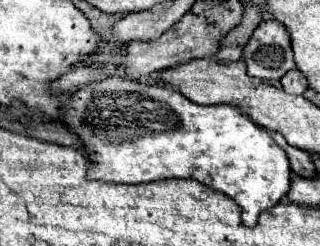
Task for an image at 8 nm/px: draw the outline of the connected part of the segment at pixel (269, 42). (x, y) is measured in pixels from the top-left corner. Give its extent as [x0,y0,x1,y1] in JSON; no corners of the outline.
[243,22,295,80]

